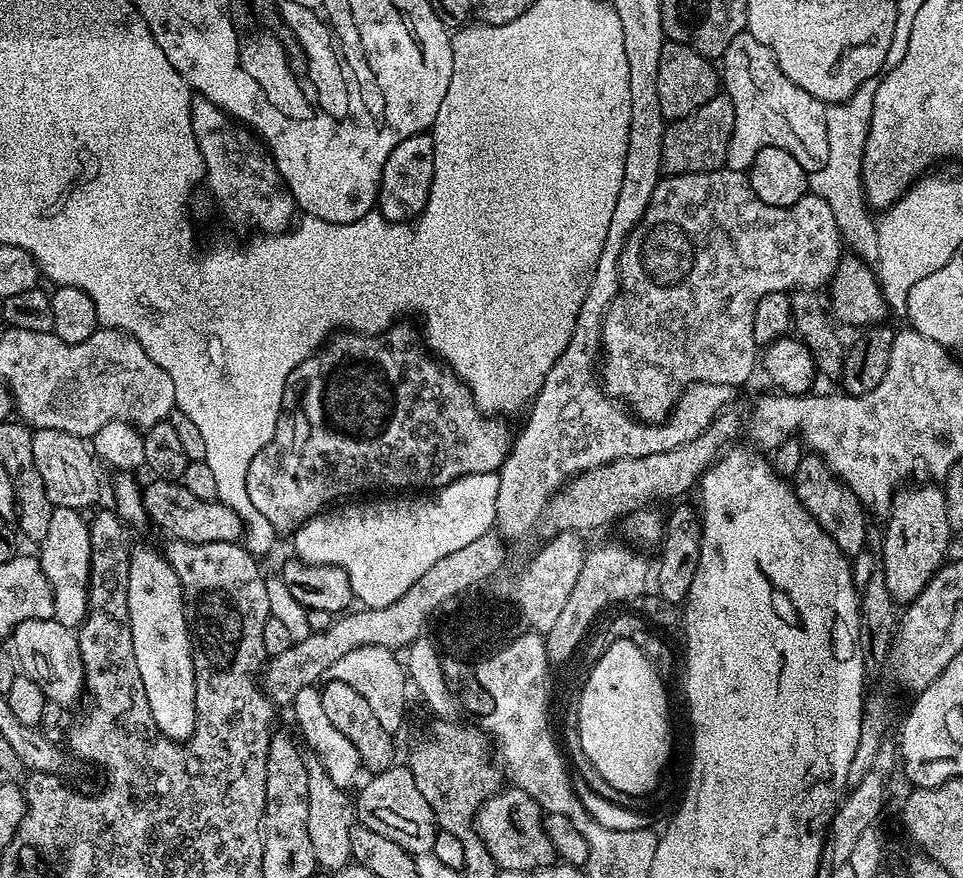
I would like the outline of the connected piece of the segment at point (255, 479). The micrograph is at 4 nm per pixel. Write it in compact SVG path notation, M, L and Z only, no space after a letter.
M400 322L379 334L365 334L363 332L341 331L333 335L323 346L316 349L310 358L303 360L298 367L288 375L282 394L282 406L278 426L274 430L274 438L258 454L254 454L254 462L250 462L250 470L246 474L246 494L250 494L250 502L254 502L258 514L274 526L277 534L295 533L297 528L304 525L311 516L325 511L333 503L335 496L352 498L355 492L372 494L375 488L384 490L435 490L444 488L450 482L462 478L466 474L486 474L500 469L504 459L508 457L510 447L510 432L503 419L493 418L480 411L480 407L472 401L472 393L467 384L453 374L447 364L441 362L433 353L429 352L422 343L421 337L410 325Z

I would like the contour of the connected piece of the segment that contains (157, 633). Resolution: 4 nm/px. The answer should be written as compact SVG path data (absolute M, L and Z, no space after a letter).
M150 545L133 547L128 575L128 613L134 662L138 662L138 674L142 674L142 690L146 690L146 702L150 702L150 714L166 738L183 742L194 734L196 725L196 683L192 661L192 635L188 632L188 619L184 613L184 591L178 574L170 566L167 555Z

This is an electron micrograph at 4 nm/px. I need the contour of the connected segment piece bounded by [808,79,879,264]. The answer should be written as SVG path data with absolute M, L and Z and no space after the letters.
M867 80L850 99L836 105L827 105L826 132L829 153L822 170L809 173L808 189L813 196L822 198L830 206L838 224L841 239L853 251L855 257L867 264L874 264L878 258L877 223L871 218L869 205L864 199L861 178L862 154L865 153L869 134L870 118L873 114L874 94L879 81Z

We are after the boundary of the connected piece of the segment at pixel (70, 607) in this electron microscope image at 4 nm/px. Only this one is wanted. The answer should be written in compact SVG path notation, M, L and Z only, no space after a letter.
M53 507L46 538L38 546L38 559L52 587L52 619L70 629L79 629L88 613L88 575L90 574L90 530L85 513L74 508Z

